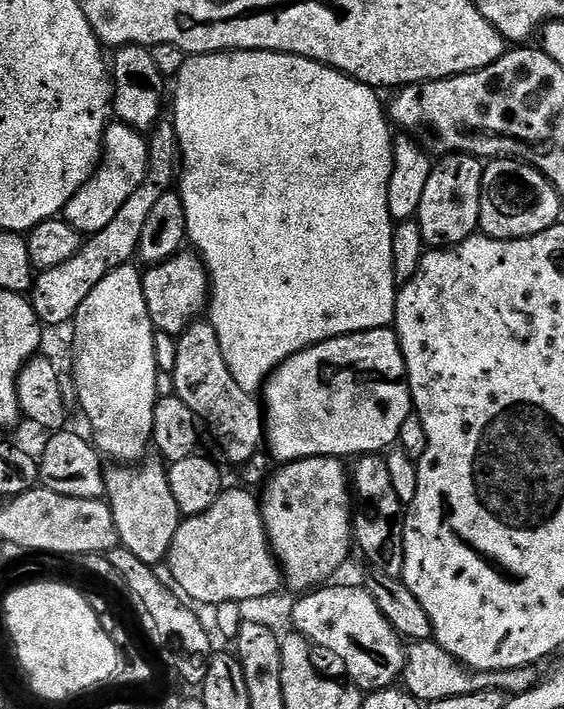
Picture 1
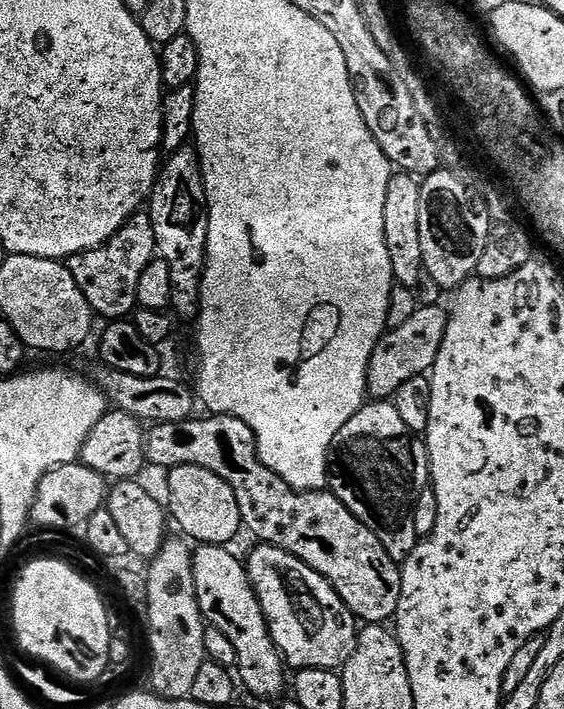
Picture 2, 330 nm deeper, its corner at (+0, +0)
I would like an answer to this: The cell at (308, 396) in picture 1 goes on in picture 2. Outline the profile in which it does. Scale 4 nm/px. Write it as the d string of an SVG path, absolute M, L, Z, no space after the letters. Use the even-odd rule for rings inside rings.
M436 304L417 307L406 322L397 328L388 328L380 341L374 346L374 354L368 367L368 390L376 398L395 397L398 386L402 382L410 382L410 378L425 375L432 363L438 358L438 350L442 346L442 338L446 334L448 313Z

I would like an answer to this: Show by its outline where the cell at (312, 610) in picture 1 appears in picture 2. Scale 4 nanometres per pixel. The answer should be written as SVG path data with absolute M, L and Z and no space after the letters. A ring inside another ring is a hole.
M257 543L255 547L256 549L246 556L248 577L264 611L264 617L276 643L276 648L284 657L287 667L292 670L302 668L339 669L350 659L356 649L358 621L352 611L342 602L339 594L332 589L332 583L329 580L322 578L322 574L310 570L310 566L306 566L306 562L294 558L294 554L276 548L272 544Z

